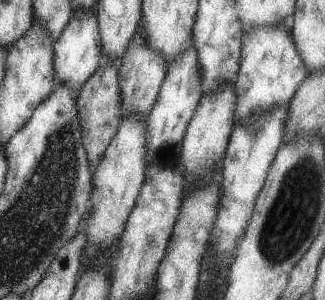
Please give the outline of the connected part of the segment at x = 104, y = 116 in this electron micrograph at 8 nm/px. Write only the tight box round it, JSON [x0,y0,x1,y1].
[76,56,122,167]

